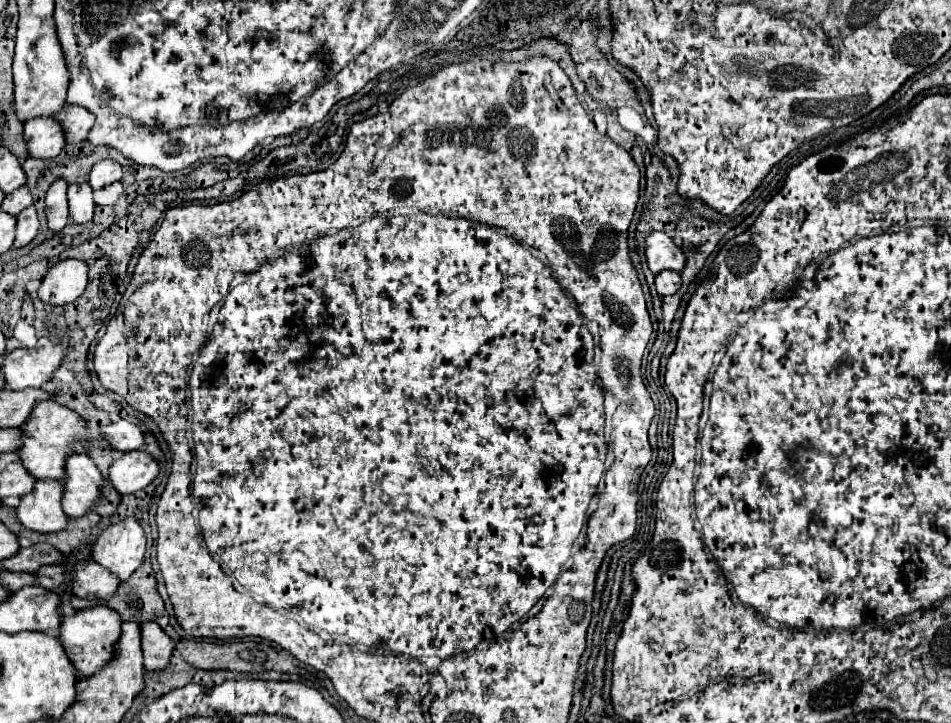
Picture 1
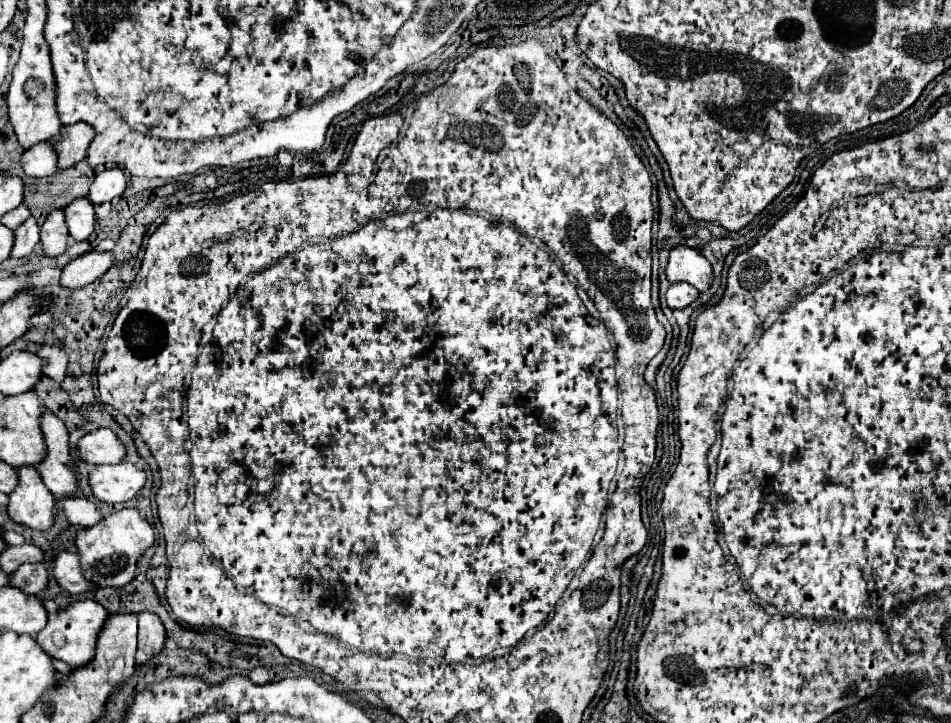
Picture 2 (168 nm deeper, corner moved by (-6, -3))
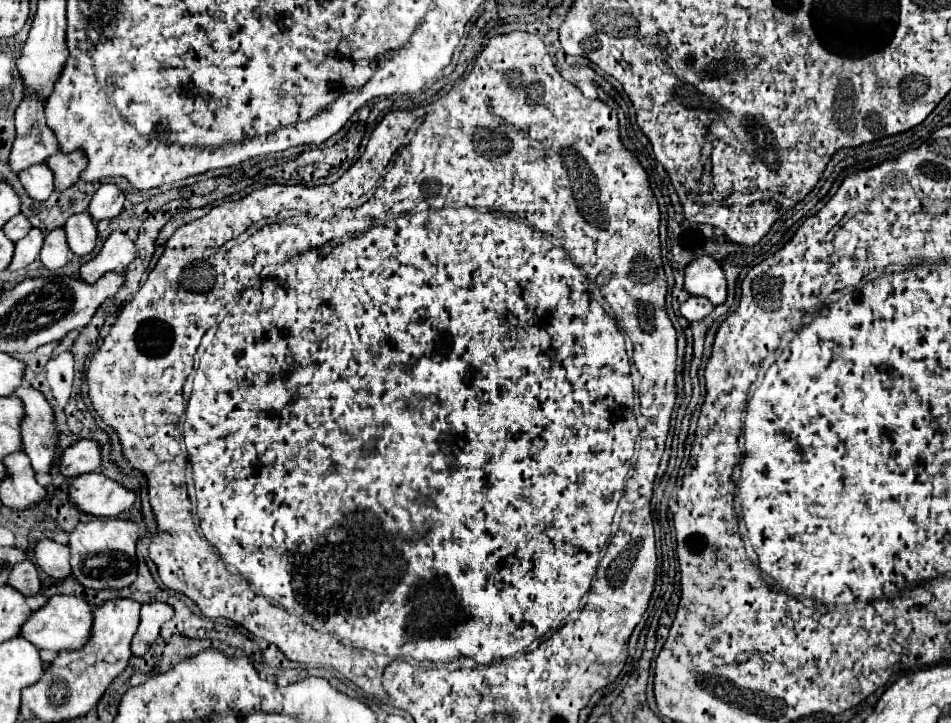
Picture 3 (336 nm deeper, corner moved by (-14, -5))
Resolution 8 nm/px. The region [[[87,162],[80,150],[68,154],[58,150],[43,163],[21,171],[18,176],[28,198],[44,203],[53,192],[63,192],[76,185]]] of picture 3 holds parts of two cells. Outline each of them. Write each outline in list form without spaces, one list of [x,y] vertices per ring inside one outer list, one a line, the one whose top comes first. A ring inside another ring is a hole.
[[[58,150],[44,161],[54,177],[54,192],[63,192],[76,185],[80,175],[86,168],[88,159],[78,151],[63,153]]]
[[[45,162],[21,171],[18,176],[28,198],[33,202],[44,203],[54,192],[53,173]]]

